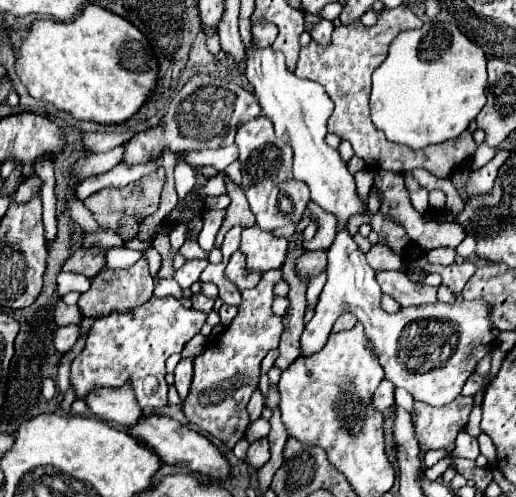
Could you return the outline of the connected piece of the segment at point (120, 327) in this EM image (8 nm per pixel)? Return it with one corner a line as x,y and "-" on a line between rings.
151,297
147,303
127,311
111,313
93,323
87,345
71,363
71,385
79,399
95,387
131,385
141,409
157,411
167,405
165,361
171,353
181,353
183,345
199,333
207,315
185,307
175,297

